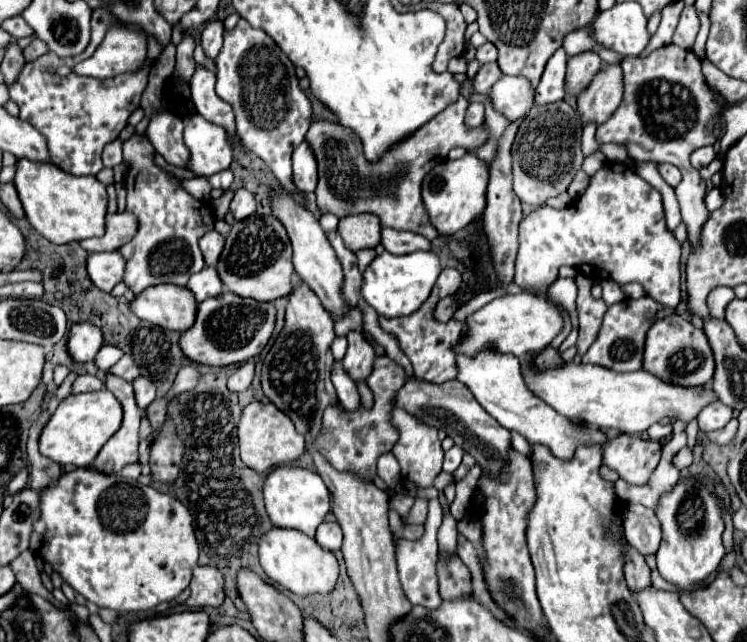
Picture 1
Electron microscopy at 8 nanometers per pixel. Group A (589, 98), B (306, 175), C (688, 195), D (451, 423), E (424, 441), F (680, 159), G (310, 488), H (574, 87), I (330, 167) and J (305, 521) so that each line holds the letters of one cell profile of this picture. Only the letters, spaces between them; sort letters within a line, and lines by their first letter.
A
B
C F
D
E
G J
H
I

